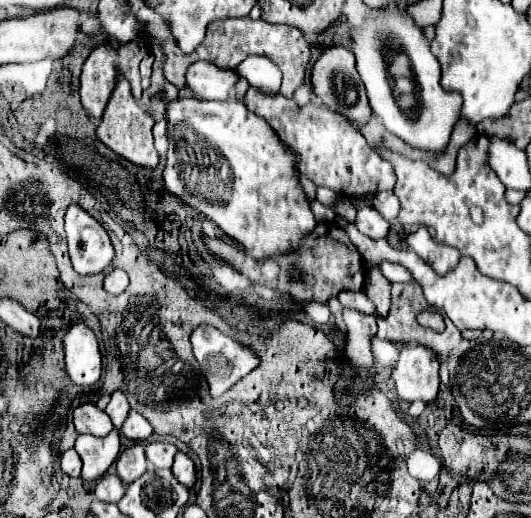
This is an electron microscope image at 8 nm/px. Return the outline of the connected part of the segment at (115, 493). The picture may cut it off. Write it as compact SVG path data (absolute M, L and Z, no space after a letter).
M104 474L96 482L96 498L102 502L118 502L124 496L126 488L116 474Z

